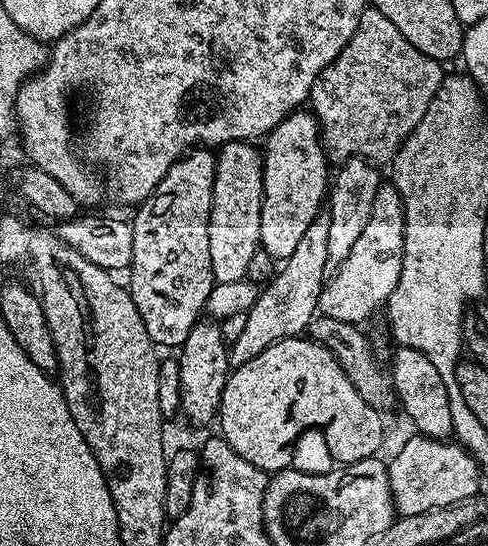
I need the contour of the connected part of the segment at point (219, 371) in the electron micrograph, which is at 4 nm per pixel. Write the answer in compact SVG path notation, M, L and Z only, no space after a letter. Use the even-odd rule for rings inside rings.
M199 322L187 334L179 349L179 394L181 395L180 415L186 416L193 424L209 424L218 419L223 398L223 386L231 371L229 348L217 322Z

